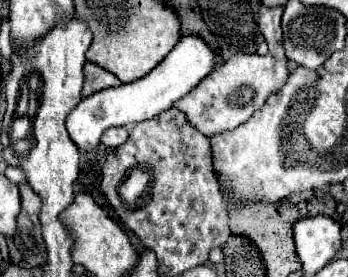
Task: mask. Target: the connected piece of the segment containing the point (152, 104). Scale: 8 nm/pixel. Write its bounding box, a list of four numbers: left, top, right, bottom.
[66,36,218,152]

